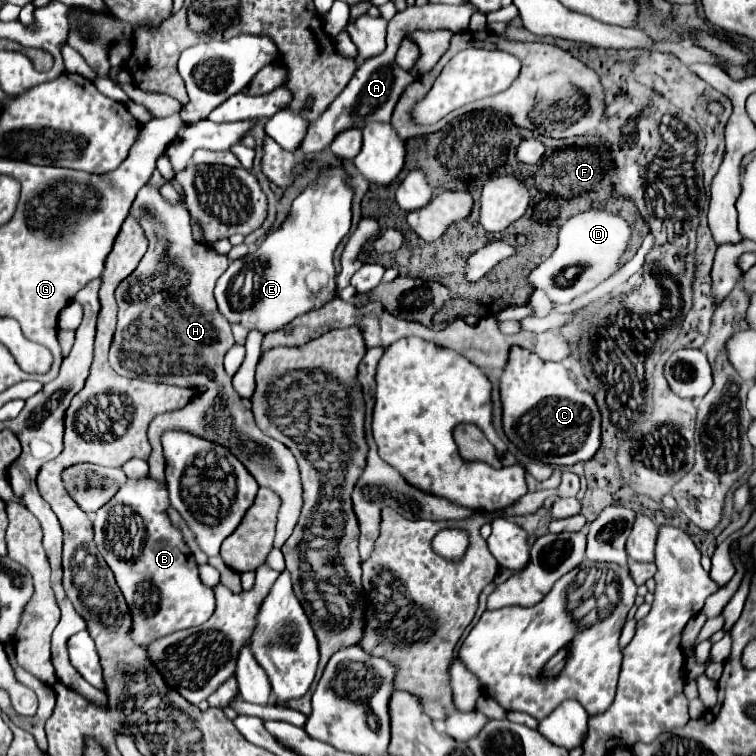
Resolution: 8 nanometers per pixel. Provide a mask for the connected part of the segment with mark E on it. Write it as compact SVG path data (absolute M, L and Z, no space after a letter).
M342 170L322 172L318 182L308 186L292 202L292 210L290 210L288 218L280 224L280 228L270 230L266 234L264 242L258 246L256 252L230 260L230 266L218 278L216 288L214 288L214 296L216 296L218 310L222 312L222 316L230 324L240 324L246 330L258 330L266 336L266 334L276 332L282 326L290 324L290 320L294 320L296 316L322 308L324 304L328 304L334 298L350 302L354 290L352 288L338 290L336 268L334 268L334 250L338 248L338 244L350 230L350 220L352 220L350 204L352 204L352 188L346 184L344 172Z

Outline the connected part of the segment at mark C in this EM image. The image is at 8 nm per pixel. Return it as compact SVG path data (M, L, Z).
M512 346L508 352L508 364L500 376L500 400L502 400L502 428L508 440L528 458L548 462L566 462L550 466L572 466L576 462L590 460L600 448L600 414L592 394L582 392L568 378L566 368L560 362L544 362L534 352L520 346Z

